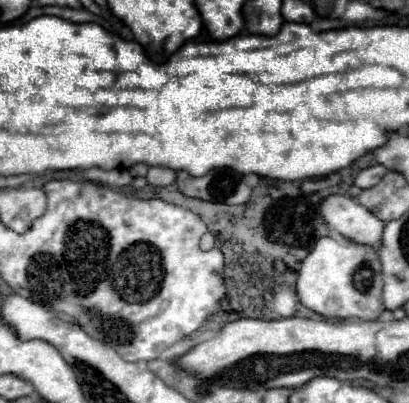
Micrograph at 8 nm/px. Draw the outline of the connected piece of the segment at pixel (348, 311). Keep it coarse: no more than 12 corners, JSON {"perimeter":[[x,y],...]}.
{"perimeter":[[318,239],[300,303],[328,319],[374,321],[382,265],[372,247]]}

